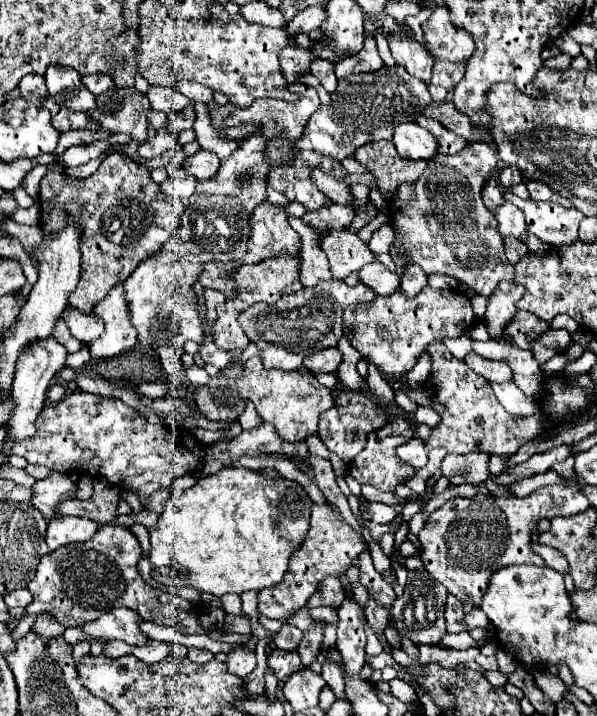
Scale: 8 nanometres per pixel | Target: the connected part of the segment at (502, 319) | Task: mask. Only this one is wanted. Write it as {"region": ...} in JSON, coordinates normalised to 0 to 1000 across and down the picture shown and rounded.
{"region":[[[839,392],[832,398],[832,404],[826,406],[826,412],[819,415],[816,437],[812,437],[812,457],[816,457],[816,465],[826,476],[836,473],[839,459],[856,448],[859,437],[866,434],[863,423],[873,415],[876,415],[876,404],[866,401],[863,395],[853,395],[853,392]]]}

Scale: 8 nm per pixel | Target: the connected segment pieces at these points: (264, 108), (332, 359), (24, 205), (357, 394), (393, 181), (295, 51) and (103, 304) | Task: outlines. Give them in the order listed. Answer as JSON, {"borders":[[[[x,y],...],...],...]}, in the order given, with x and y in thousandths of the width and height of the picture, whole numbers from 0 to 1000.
{"borders":[[[[497,122],[497,127],[508,130],[504,141],[487,144],[487,141],[474,141],[474,138],[430,138],[420,149],[390,149],[387,144],[380,147],[363,147],[360,141],[350,144],[350,158],[353,158],[353,169],[360,177],[387,177],[387,175],[400,175],[400,172],[437,172],[441,177],[430,183],[437,189],[447,191],[447,211],[444,214],[457,230],[471,230],[477,225],[487,222],[487,216],[497,216],[501,211],[491,208],[491,200],[501,194],[501,180],[508,180],[518,169],[518,163],[531,155],[534,149],[534,135],[531,127],[524,122]]],[[[561,485],[531,490],[518,501],[511,501],[511,513],[518,518],[538,518],[538,521],[561,521],[568,507],[571,507],[571,490]]],[[[35,258],[35,261],[28,261],[28,264],[22,267],[22,275],[25,275],[25,281],[28,281],[28,289],[32,289],[32,292],[49,292],[49,289],[55,286],[55,278],[42,270],[39,258]]],[[[564,529],[561,541],[554,546],[561,552],[561,568],[538,580],[534,605],[531,608],[538,610],[538,616],[544,619],[544,624],[554,633],[561,633],[575,647],[585,649],[591,644],[591,638],[601,630],[608,630],[615,608],[625,599],[638,599],[638,594],[645,594],[652,588],[652,577],[648,577],[645,566],[628,563],[625,557],[611,554],[605,546],[585,546],[581,541],[575,541],[575,535],[568,529]]],[[[621,197],[595,211],[598,225],[628,244],[631,261],[652,278],[675,253],[698,253],[715,225],[678,225],[655,197]]],[[[494,60],[494,63],[481,63],[467,74],[467,82],[471,82],[471,96],[477,102],[477,110],[484,116],[491,116],[494,105],[518,99],[518,91],[524,88],[524,82],[531,82],[531,77],[524,74],[524,66],[511,68]]],[[[203,395],[186,404],[186,409],[156,429],[159,443],[173,446],[176,462],[162,476],[142,479],[149,485],[152,501],[176,501],[216,490],[229,479],[226,457],[216,448],[216,432],[206,415]]]]}

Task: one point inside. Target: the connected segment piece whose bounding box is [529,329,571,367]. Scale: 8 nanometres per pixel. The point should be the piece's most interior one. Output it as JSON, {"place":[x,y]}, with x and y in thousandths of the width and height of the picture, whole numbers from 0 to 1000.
{"place":[908,487]}

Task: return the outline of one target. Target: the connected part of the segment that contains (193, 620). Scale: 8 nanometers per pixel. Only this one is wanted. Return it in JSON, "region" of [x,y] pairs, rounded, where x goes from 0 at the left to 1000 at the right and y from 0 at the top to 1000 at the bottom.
{"region":[[[189,733],[166,736],[166,744],[142,758],[119,758],[112,764],[85,770],[82,775],[69,778],[62,803],[49,814],[55,842],[45,848],[45,859],[85,856],[109,876],[129,876],[142,873],[142,867],[169,862],[169,856],[183,856],[183,851],[216,848],[229,853],[243,867],[293,876],[307,887],[350,884],[333,870],[333,845],[286,834],[236,809],[229,797],[233,778],[236,761],[229,750],[216,739]]]}

